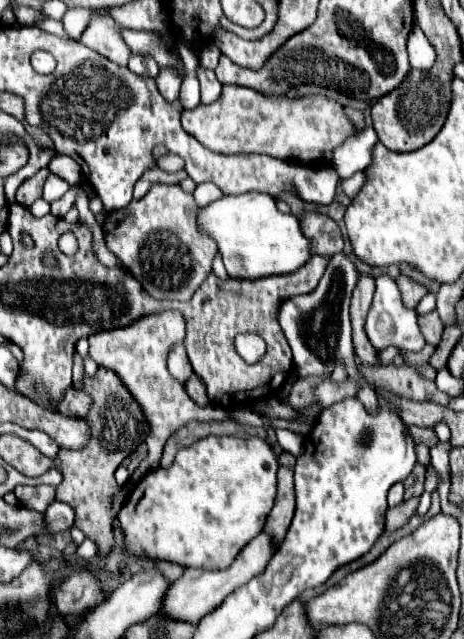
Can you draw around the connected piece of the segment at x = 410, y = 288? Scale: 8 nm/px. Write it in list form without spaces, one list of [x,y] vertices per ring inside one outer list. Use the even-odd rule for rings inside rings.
[[[398,276],[396,278],[396,284],[398,284],[398,288],[400,288],[400,292],[402,292],[402,300],[406,302],[406,306],[408,308],[416,308],[416,304],[426,296],[426,292],[428,292],[428,288],[424,286],[424,284],[418,284],[418,282],[414,282],[412,278],[408,278],[408,276]]]

